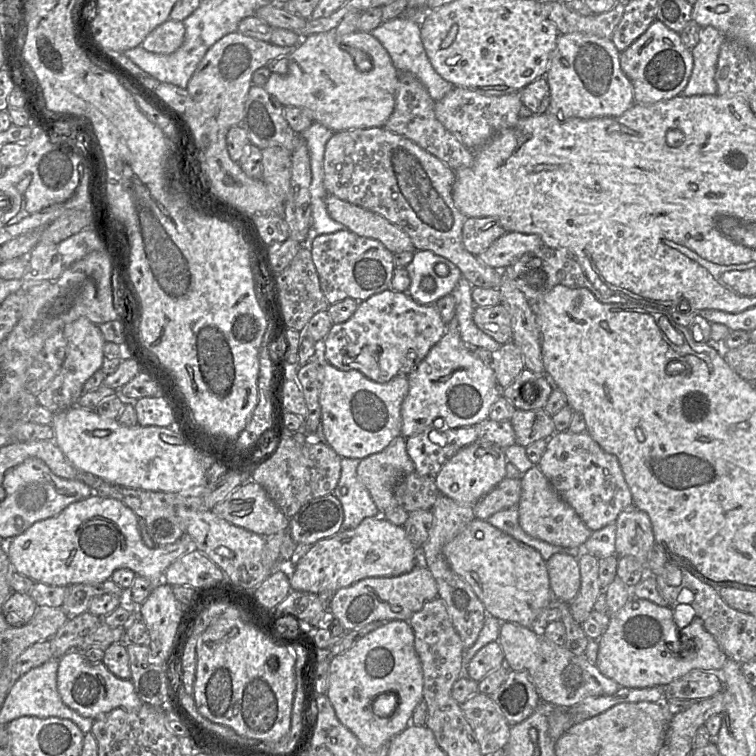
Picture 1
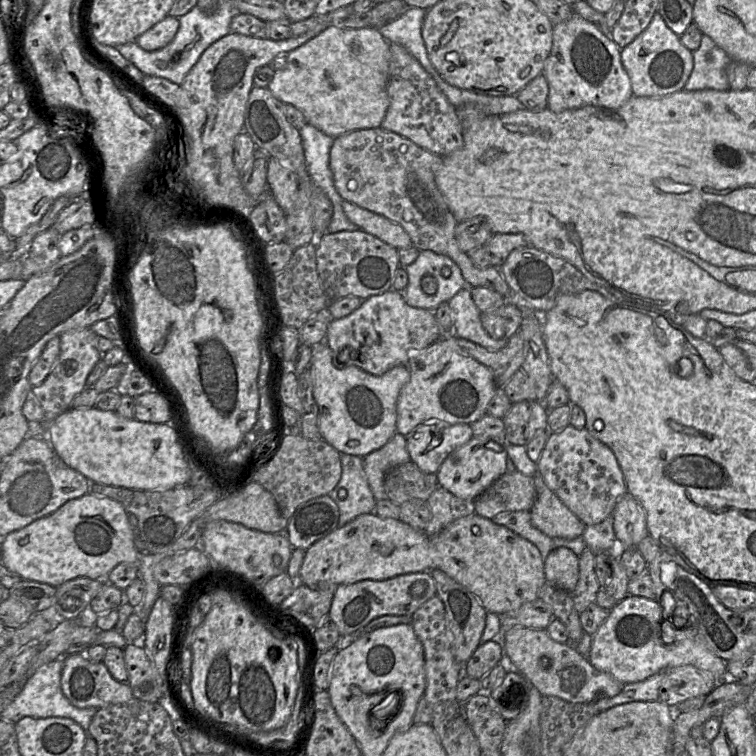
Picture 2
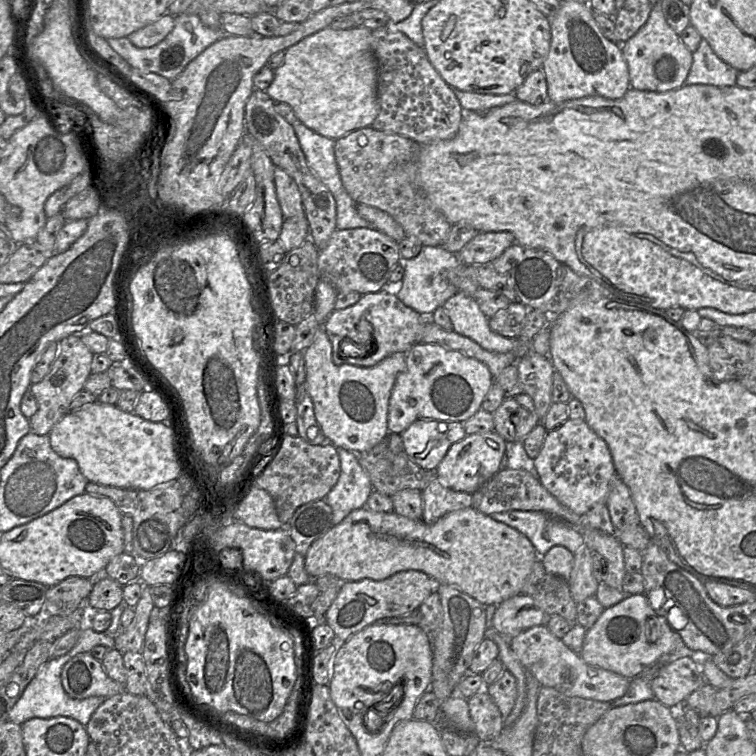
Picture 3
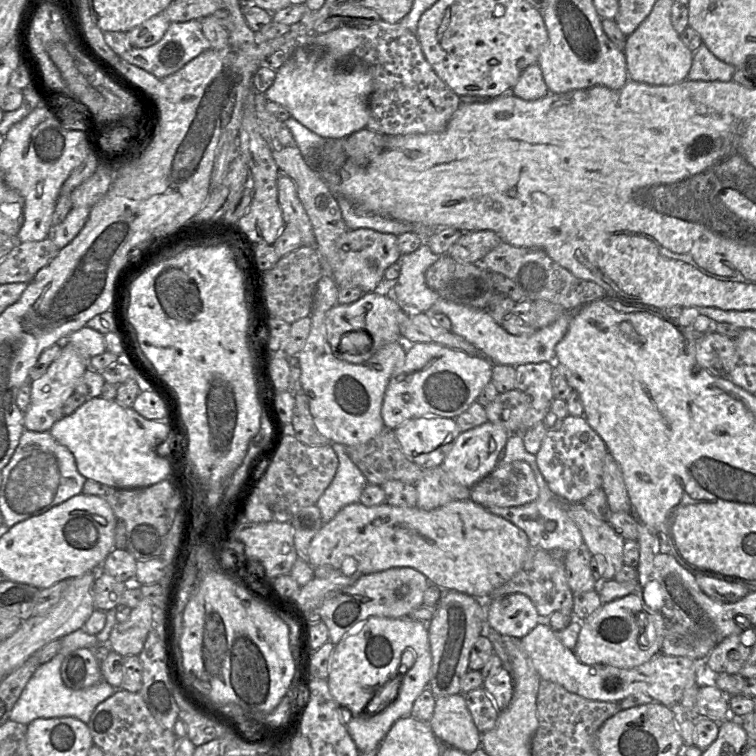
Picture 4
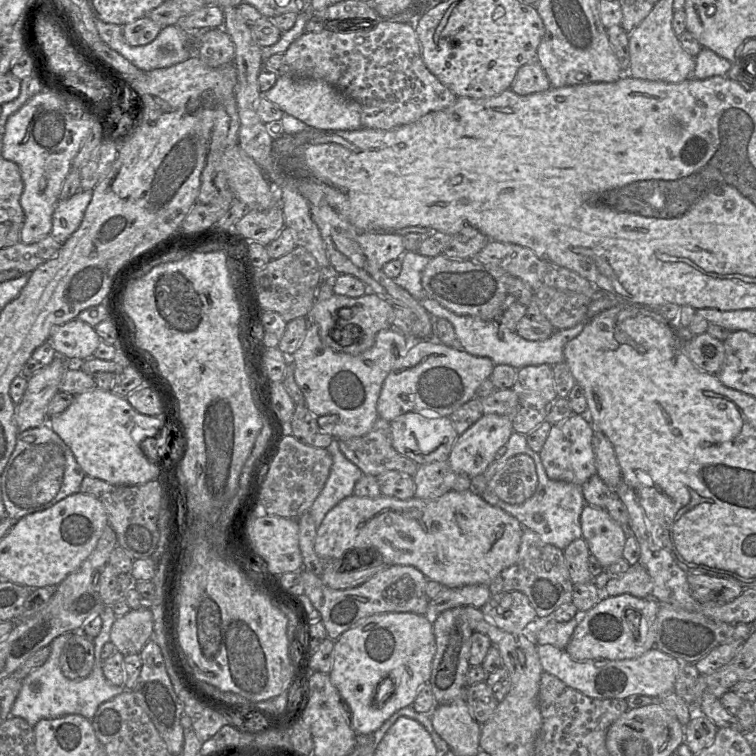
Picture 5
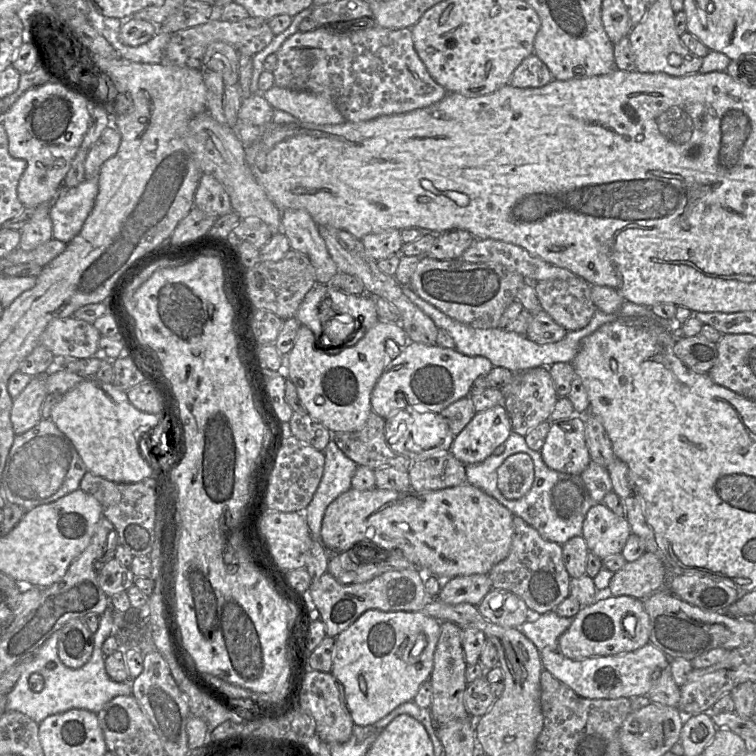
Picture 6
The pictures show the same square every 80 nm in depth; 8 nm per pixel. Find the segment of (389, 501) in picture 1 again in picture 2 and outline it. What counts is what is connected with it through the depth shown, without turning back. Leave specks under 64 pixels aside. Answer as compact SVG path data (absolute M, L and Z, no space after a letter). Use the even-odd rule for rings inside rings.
M398 432L381 448L363 458L363 470L376 501L386 499L384 480L388 471L410 460L406 437Z

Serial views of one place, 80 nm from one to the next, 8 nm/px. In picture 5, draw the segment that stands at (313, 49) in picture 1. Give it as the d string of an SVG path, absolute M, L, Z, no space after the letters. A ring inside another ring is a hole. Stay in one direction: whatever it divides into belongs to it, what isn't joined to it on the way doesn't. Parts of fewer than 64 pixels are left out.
M279 73L274 86L262 94L284 113L318 131L354 131L362 127L360 105L336 87L322 80L297 78Z

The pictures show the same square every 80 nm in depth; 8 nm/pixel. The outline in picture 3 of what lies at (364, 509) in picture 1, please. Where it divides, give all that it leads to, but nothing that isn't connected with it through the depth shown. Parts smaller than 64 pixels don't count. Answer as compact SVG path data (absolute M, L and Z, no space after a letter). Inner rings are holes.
M344 448L336 449L340 460L340 475L323 498L332 509L332 526L339 524L353 510L364 507L374 490L369 476L359 464L358 455Z

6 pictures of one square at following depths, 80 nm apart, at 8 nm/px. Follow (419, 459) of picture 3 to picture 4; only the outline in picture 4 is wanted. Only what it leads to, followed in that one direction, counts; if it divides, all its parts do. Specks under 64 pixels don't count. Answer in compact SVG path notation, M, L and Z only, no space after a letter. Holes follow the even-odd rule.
M444 417L410 419L394 429L402 452L422 469L440 466L460 433L455 420Z

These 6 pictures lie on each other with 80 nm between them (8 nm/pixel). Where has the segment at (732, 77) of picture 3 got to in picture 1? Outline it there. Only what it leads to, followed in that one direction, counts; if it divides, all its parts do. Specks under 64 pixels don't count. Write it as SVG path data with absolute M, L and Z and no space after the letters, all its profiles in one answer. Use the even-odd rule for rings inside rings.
M712 26L700 29L699 42L691 49L692 73L681 95L691 97L717 93L716 66L721 45L725 39L725 36Z

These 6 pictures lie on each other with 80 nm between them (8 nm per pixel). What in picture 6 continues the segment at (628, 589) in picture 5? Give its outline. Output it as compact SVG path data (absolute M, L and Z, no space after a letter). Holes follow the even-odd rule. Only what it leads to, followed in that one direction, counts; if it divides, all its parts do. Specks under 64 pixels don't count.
M645 552L639 559L627 562L614 572L609 583L612 596L631 596L645 599L652 593L666 589L668 569L659 556Z

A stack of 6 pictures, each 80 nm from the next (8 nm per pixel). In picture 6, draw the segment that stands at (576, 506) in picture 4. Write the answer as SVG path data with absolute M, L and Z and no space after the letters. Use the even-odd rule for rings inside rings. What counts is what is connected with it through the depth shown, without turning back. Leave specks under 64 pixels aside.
M603 503L592 506L583 522L582 536L589 552L601 560L621 553L630 534L628 520L616 515Z

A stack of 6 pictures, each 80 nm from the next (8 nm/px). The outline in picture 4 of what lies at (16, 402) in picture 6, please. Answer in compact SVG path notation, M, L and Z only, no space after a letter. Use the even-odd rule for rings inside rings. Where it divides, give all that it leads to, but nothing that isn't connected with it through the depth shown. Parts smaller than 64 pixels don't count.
M64 341L56 344L61 344L59 355L40 378L30 383L30 404L24 412L25 430L35 432L50 431L54 423L63 417L64 403L75 392L77 380L89 368L88 359L90 357L84 357L71 343Z

